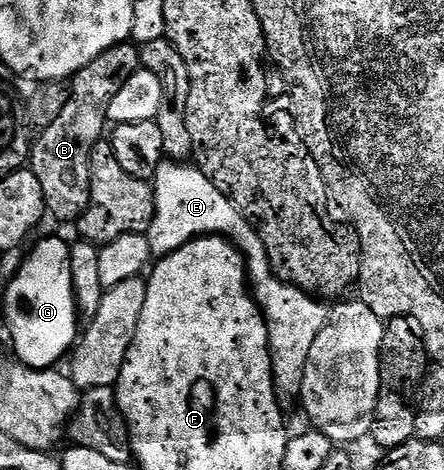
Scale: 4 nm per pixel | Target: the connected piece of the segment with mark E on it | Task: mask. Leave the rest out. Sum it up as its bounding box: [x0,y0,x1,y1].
[147,160,329,403]

